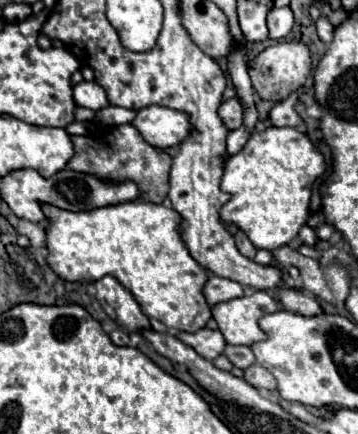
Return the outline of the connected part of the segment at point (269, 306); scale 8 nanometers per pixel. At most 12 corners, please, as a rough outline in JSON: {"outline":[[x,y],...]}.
{"outline":[[267,292],[213,306],[227,344],[265,340],[261,316],[279,304]]}

